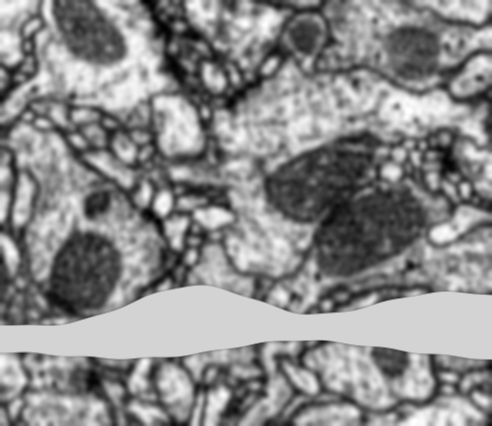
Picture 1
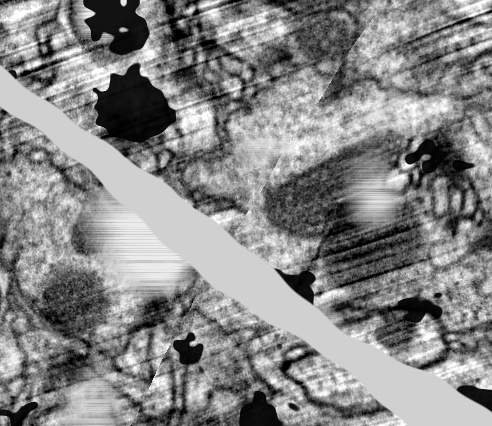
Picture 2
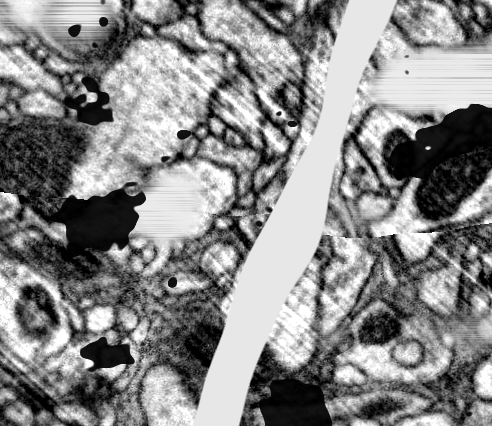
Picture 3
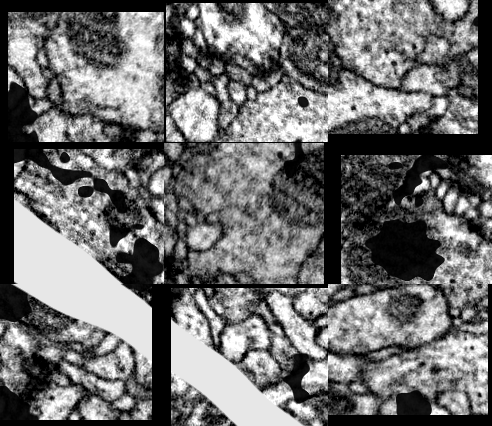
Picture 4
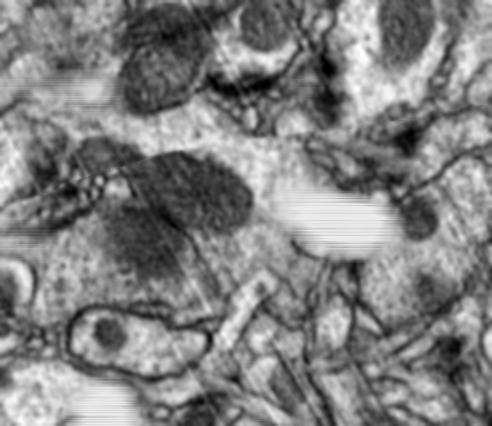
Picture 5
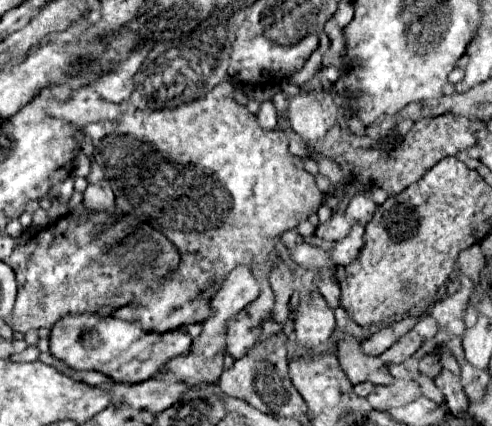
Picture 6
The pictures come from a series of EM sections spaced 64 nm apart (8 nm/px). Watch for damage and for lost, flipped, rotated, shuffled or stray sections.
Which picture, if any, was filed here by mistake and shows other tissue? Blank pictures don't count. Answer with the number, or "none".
3

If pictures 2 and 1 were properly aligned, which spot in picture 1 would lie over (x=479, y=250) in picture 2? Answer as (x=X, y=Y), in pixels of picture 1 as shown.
(x=479, y=228)

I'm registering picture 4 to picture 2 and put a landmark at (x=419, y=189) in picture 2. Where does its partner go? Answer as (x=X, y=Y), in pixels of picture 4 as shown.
(x=438, y=192)

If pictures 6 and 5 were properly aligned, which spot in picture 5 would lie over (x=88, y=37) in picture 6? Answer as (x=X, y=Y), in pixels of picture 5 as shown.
(x=70, y=41)

